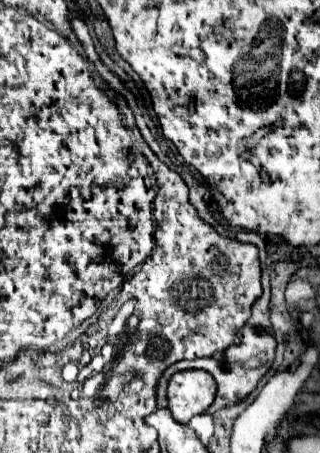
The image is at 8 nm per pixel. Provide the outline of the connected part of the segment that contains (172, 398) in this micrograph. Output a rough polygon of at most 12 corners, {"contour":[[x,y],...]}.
{"contour":[[204,370],[176,372],[168,410],[186,424],[214,402],[216,382]]}

